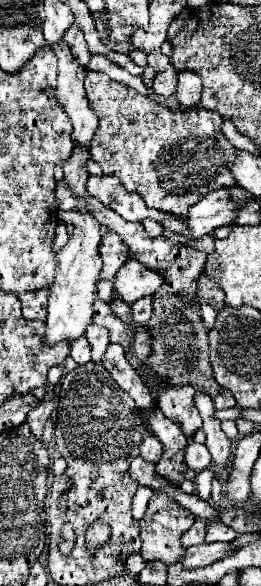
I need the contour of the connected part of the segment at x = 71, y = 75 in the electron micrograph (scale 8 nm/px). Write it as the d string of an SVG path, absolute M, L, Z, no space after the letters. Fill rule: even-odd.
M63 40L51 46L59 60L59 78L57 78L57 100L65 108L73 124L73 140L77 144L89 146L95 130L97 130L97 116L87 104L83 80L85 68L75 60L75 54Z

